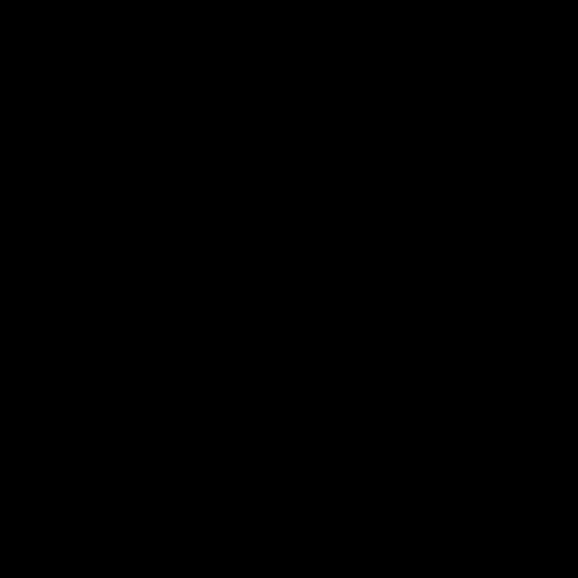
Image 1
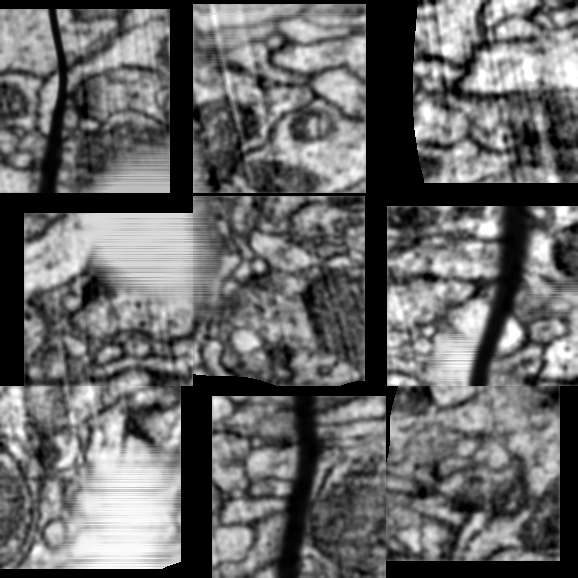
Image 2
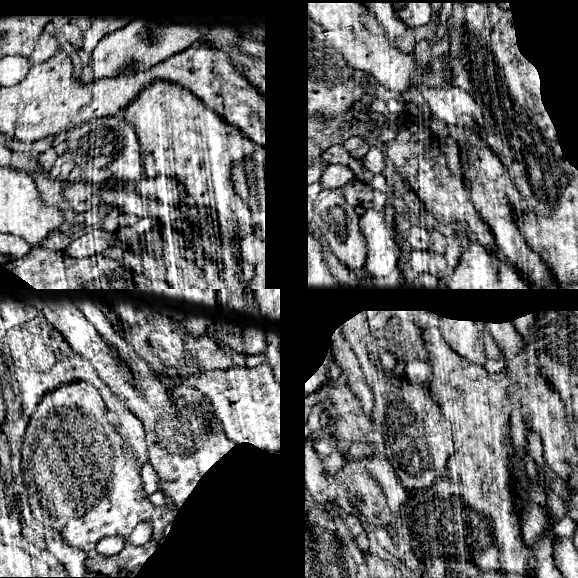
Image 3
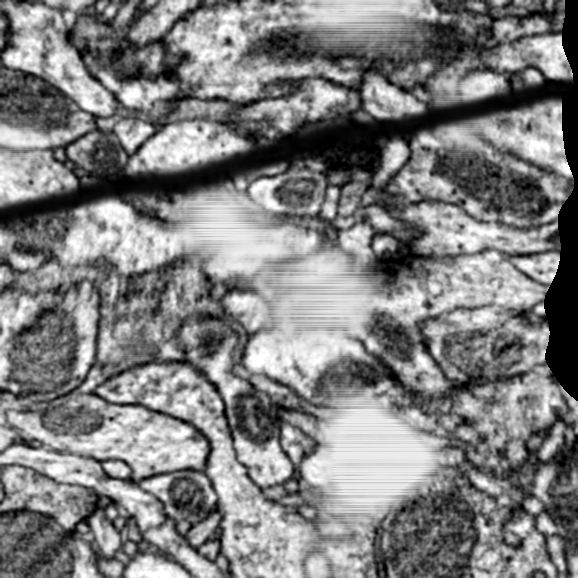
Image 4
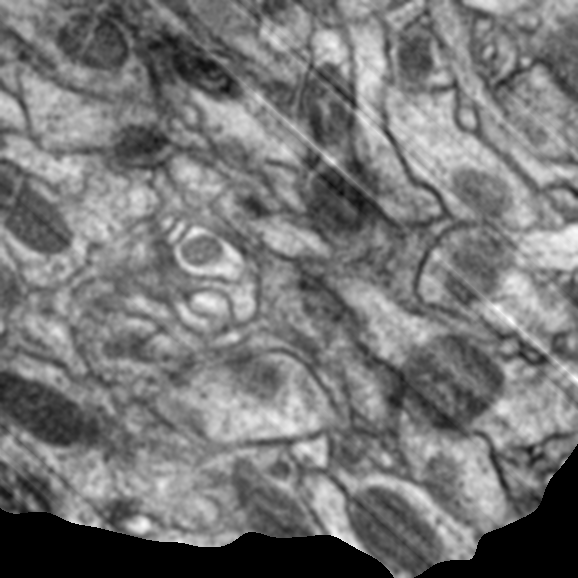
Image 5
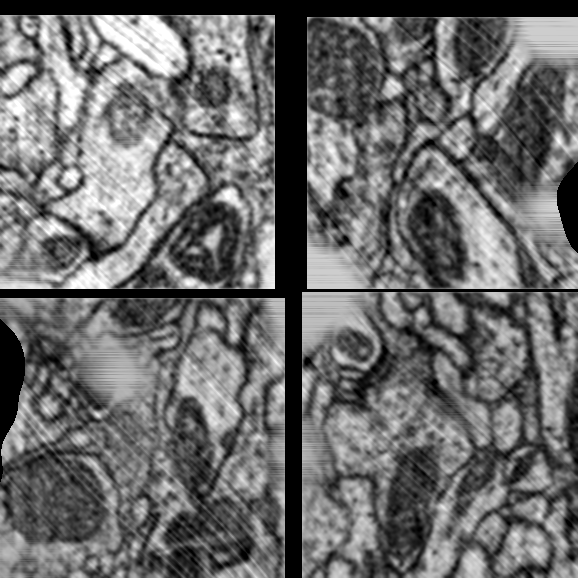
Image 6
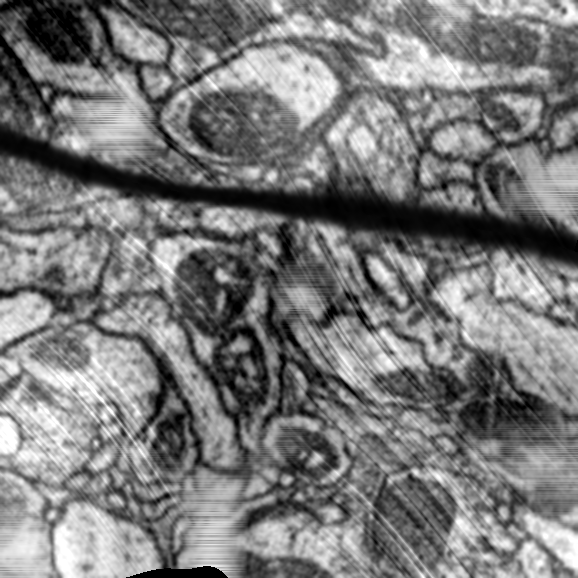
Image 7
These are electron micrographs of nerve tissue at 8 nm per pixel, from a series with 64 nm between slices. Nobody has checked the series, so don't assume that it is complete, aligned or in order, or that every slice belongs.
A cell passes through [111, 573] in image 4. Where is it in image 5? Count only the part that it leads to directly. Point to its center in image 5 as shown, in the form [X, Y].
[527, 19]

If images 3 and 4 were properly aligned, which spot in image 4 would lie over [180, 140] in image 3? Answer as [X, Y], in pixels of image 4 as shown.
[154, 448]

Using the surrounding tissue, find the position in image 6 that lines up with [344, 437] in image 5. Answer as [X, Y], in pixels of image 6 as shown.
[432, 122]

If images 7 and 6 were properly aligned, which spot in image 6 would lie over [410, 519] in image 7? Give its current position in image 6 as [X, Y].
[58, 495]

